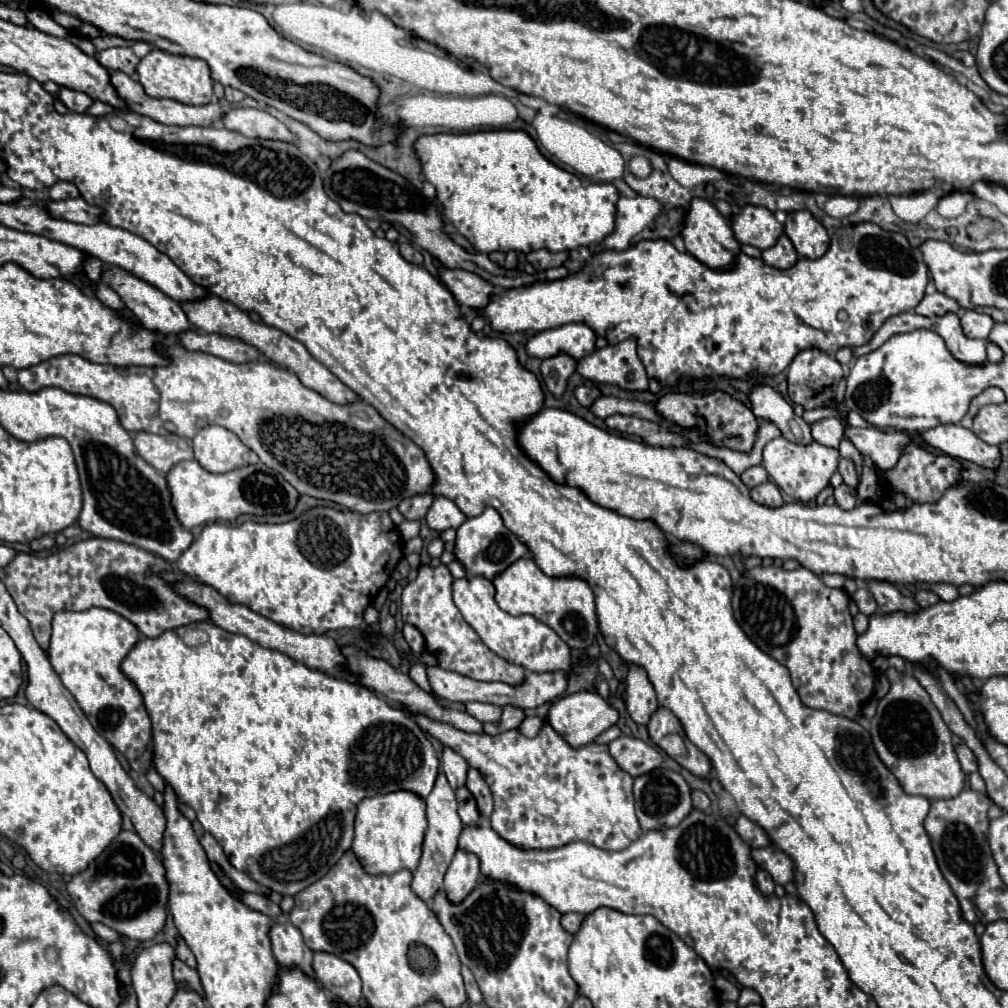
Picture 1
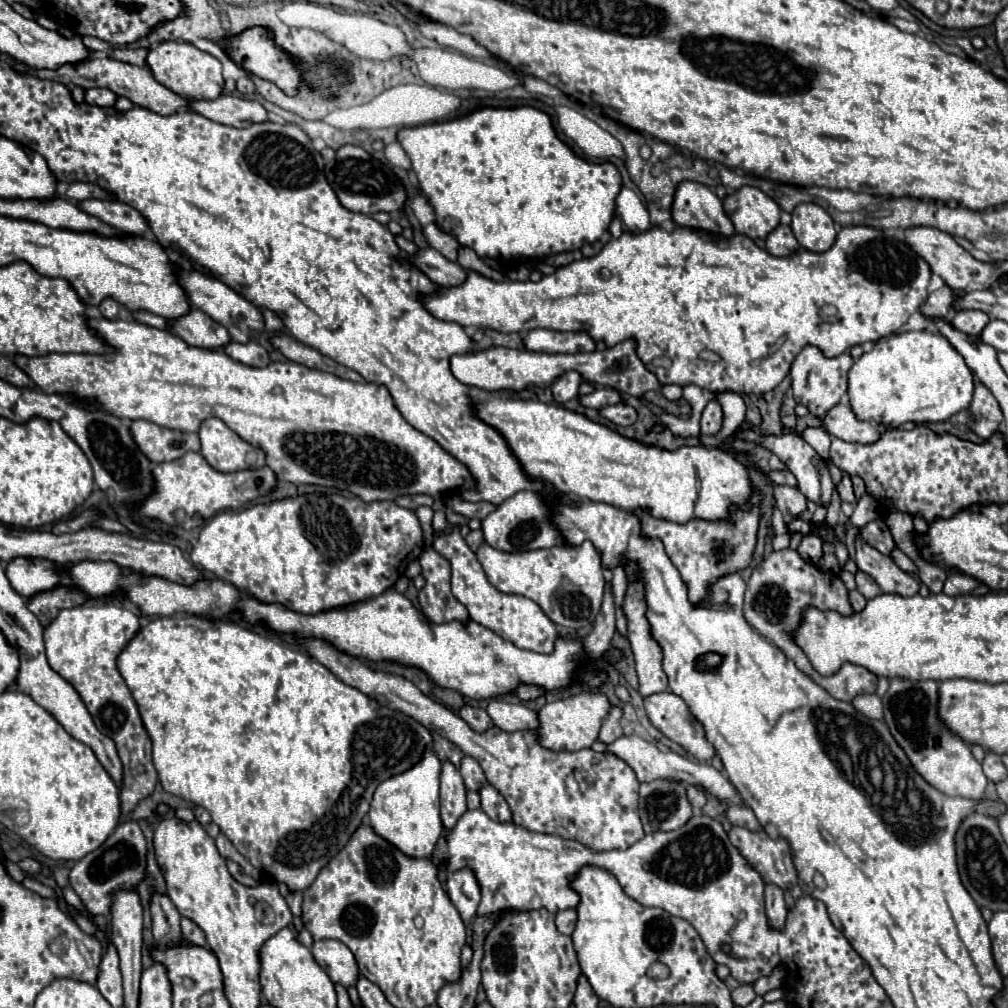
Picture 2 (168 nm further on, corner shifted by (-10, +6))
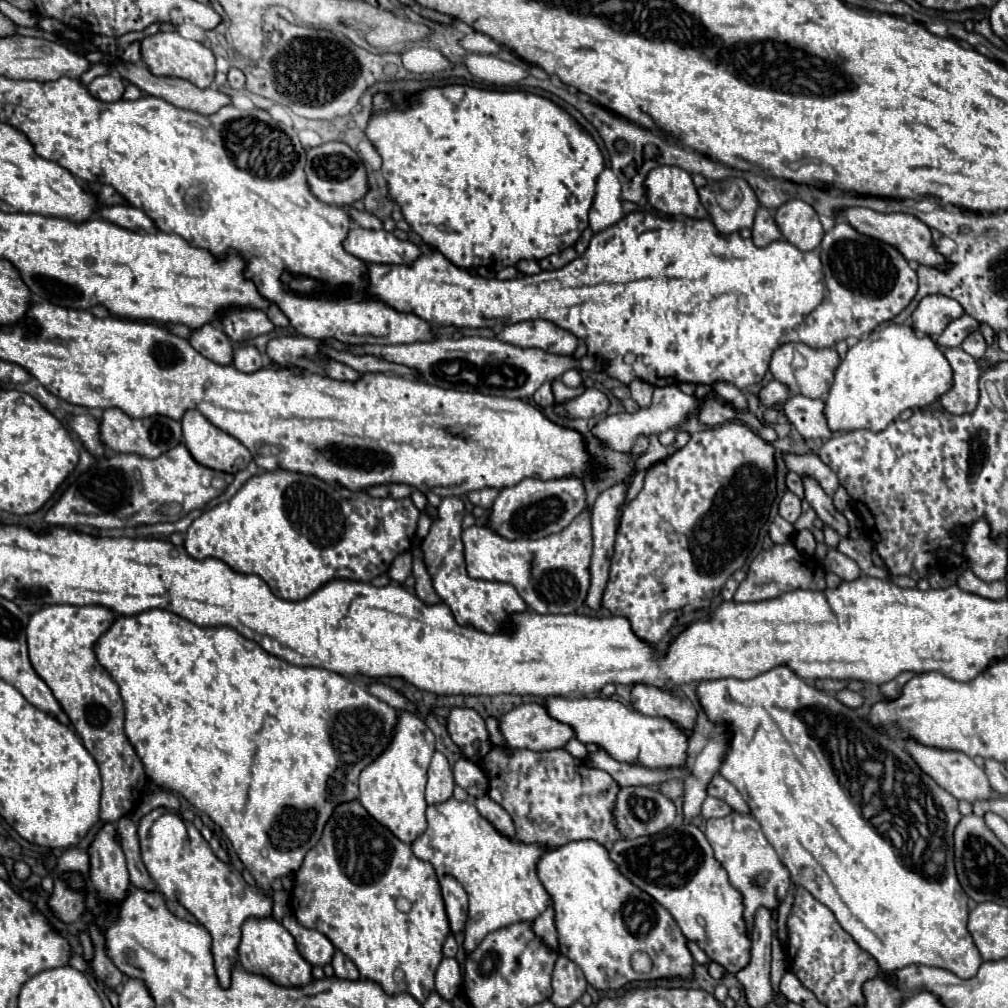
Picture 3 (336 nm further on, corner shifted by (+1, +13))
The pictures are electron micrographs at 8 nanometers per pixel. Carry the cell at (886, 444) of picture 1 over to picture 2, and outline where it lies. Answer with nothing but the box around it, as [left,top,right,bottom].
[822,402,880,444]

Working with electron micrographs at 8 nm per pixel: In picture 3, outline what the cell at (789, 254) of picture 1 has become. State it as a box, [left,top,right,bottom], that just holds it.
[753,207,783,247]

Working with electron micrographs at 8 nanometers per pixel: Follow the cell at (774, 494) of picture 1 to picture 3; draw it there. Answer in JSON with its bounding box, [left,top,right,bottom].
[777,491,801,523]

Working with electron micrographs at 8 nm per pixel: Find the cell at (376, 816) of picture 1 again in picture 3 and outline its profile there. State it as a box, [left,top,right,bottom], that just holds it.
[359,713,435,845]

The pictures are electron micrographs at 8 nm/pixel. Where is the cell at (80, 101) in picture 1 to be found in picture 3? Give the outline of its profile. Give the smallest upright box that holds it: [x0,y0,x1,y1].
[87,75,125,101]

